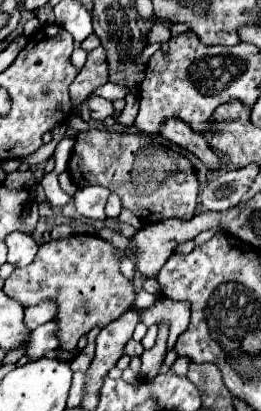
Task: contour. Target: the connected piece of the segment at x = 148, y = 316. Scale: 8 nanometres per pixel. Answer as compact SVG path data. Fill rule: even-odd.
M158 298L152 308L140 310L146 326L164 322L168 326L168 348L174 348L176 338L190 324L190 302L176 302L170 298Z

